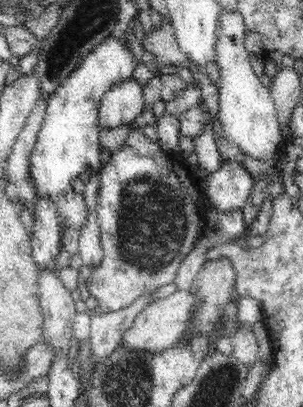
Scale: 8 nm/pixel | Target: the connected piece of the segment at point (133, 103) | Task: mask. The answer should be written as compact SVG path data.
M135 79L119 82L103 94L98 112L100 128L115 128L127 124L139 116L145 108L142 86Z

